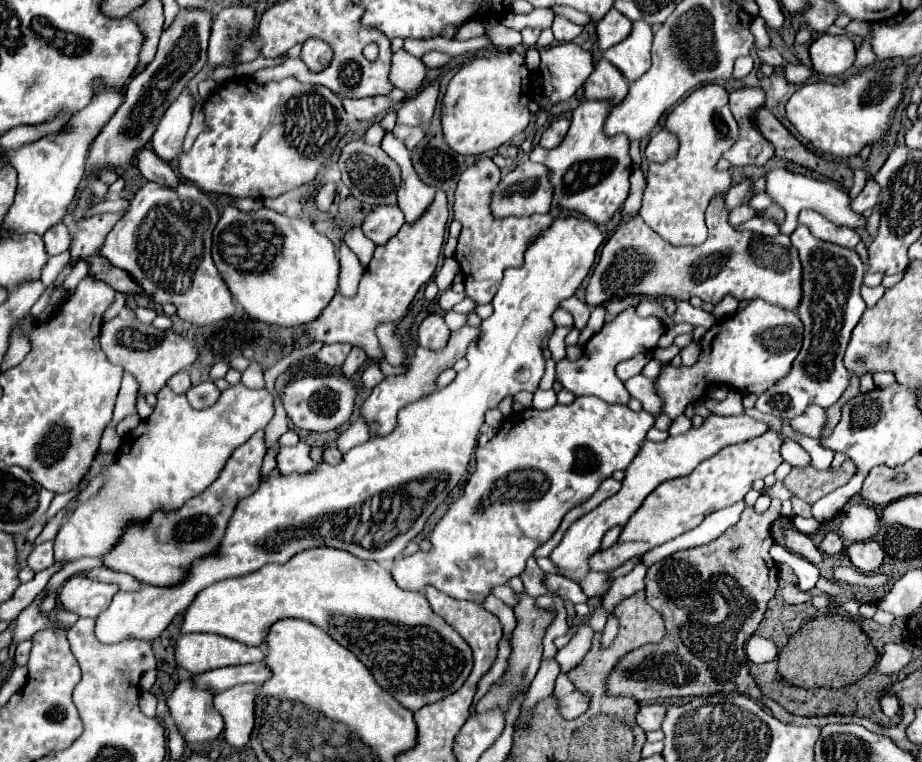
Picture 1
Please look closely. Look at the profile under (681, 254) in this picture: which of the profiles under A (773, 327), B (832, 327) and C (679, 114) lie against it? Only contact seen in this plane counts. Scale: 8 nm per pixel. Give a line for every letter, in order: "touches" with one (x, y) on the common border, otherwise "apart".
A: touches (772, 303)
B: touches (801, 270)
C: touches (687, 244)

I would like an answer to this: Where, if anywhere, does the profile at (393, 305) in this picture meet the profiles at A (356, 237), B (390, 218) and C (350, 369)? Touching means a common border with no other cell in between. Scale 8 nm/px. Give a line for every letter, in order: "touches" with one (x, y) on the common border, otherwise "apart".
A: touches (372, 257)
B: touches (392, 237)
C: touches (362, 350)

